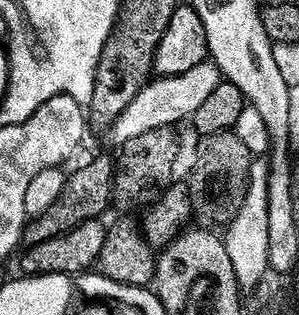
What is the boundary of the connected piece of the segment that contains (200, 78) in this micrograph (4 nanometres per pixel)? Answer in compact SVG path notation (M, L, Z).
M208 61L184 75L163 77L150 82L131 102L129 109L125 109L125 113L121 113L119 120L109 128L109 135L116 143L116 148L123 148L126 143L133 141L133 137L141 137L141 133L149 133L162 127L175 127L182 119L190 120L197 113L197 109L201 109L201 104L213 94L213 89L217 89L220 81L218 67L214 62Z

